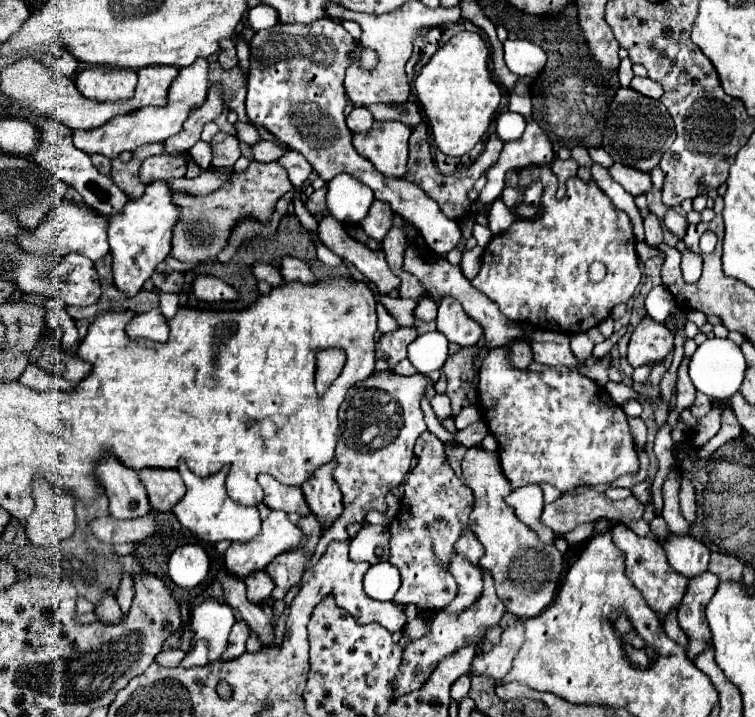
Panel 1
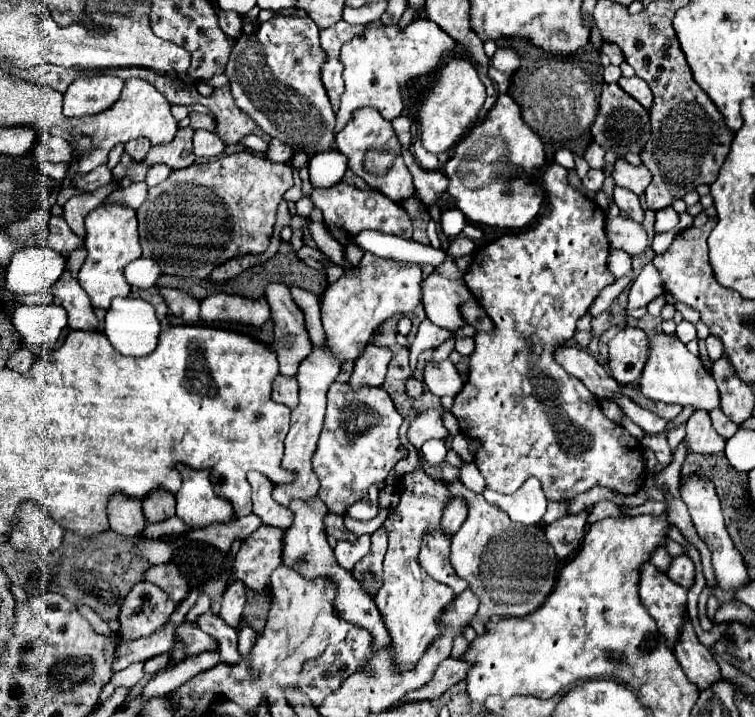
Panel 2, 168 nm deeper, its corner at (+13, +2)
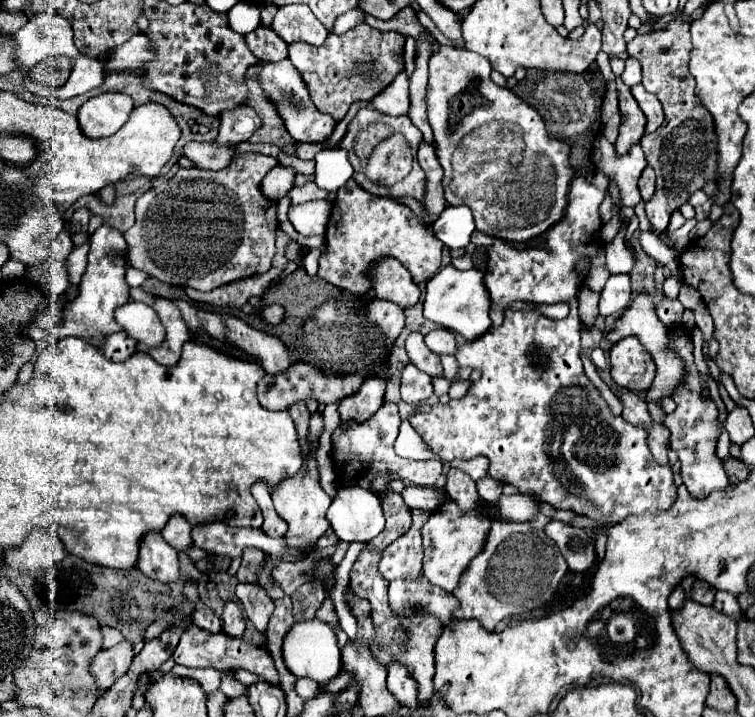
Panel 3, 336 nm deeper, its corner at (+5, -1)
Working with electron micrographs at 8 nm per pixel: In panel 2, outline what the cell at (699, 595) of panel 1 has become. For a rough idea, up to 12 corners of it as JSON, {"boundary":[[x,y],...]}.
{"boundary":[[687,610],[673,652],[701,690],[721,678],[715,658],[697,640]]}

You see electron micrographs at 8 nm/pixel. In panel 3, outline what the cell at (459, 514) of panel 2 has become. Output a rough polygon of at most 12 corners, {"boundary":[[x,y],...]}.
{"boundary":[[459,471],[447,473],[447,495],[463,509],[477,507],[475,481]]}

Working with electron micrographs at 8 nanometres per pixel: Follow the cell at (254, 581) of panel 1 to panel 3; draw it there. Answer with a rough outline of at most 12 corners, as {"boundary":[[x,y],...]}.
{"boundary":[[227,601],[221,619],[225,635],[243,637],[245,617],[239,603]]}

